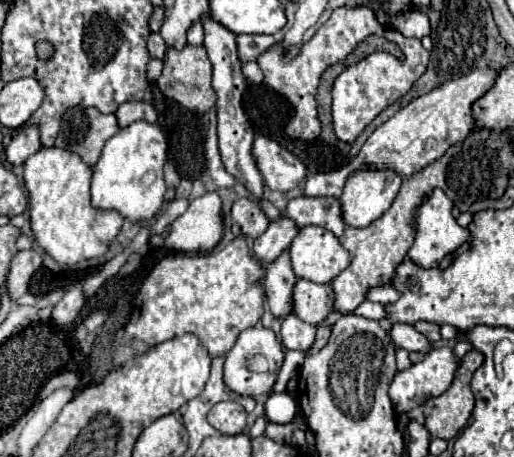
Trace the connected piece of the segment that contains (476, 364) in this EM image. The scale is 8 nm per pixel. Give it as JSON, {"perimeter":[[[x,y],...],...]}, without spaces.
{"perimeter":[[[472,350],[468,352],[464,358],[462,358],[462,364],[456,372],[456,378],[452,382],[452,386],[438,398],[430,398],[426,402],[426,428],[428,432],[434,436],[434,438],[444,438],[444,440],[452,440],[456,438],[456,434],[460,434],[464,430],[464,426],[468,426],[468,420],[472,418],[472,410],[474,410],[474,394],[470,390],[470,380],[472,380],[472,374],[484,364],[484,354],[480,354],[478,350]]]}

